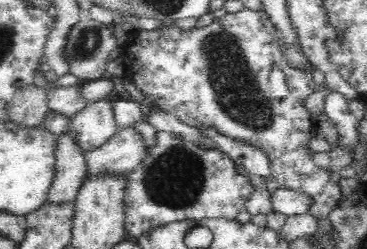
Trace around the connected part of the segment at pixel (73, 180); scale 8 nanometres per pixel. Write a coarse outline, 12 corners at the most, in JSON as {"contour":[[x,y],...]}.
{"contour":[[71,133],[57,137],[54,176],[45,204],[73,202],[85,157]]}

